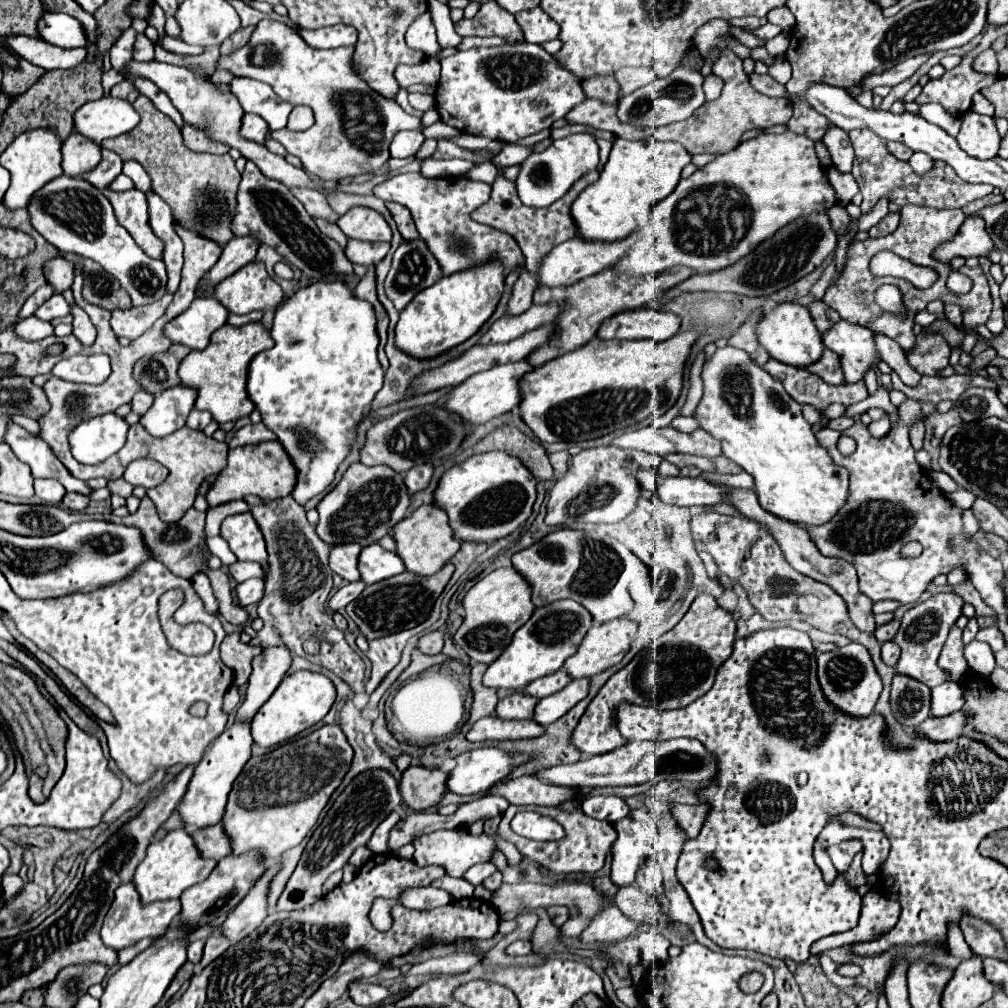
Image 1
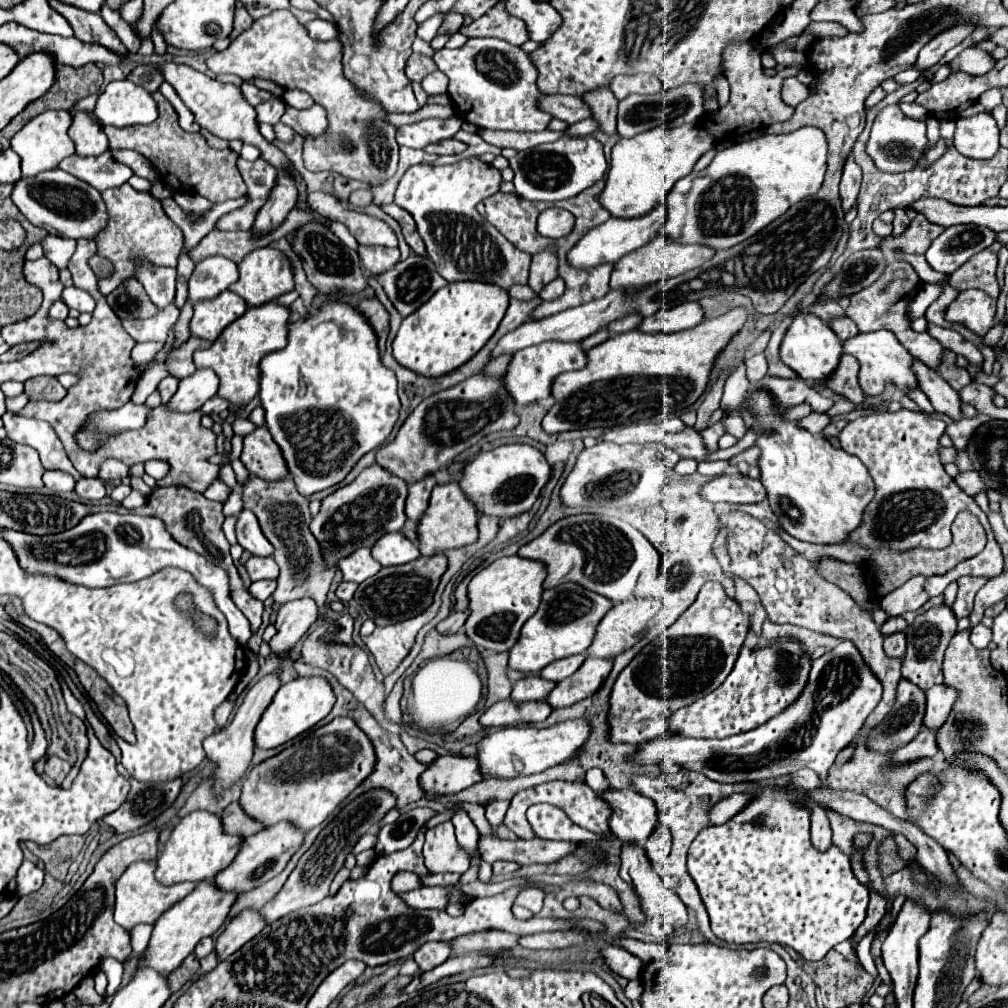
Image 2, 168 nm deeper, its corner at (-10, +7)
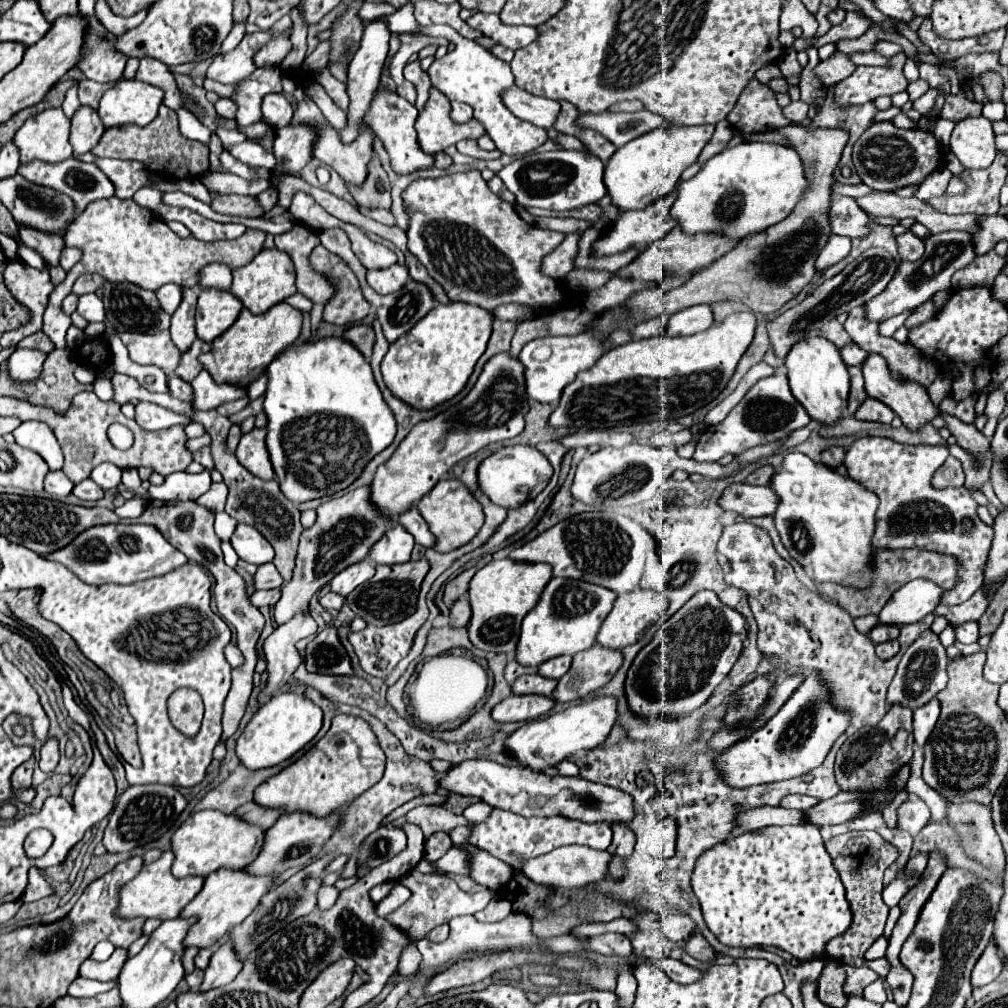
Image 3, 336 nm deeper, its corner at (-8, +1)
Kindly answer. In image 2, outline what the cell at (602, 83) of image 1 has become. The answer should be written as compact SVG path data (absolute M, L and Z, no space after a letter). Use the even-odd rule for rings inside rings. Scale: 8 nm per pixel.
M608 87L590 91L582 97L590 111L592 111L592 119L598 121L598 129L604 131L606 135L614 135L616 133L616 109L618 109L618 101L612 95L612 91Z

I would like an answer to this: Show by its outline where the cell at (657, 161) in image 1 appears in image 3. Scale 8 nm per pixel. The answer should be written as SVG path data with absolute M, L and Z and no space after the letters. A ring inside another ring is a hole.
M714 125L666 127L666 129L654 129L620 147L606 163L604 171L604 183L612 205L618 207L620 211L646 209L656 199L670 195L676 189L682 171L700 157L700 151L706 147L712 133Z

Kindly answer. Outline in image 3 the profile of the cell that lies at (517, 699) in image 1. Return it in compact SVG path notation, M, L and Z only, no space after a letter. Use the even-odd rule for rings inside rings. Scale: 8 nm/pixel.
M522 675L514 681L512 685L512 693L514 695L546 695L550 697L554 687L556 687L556 679L544 679L542 675Z

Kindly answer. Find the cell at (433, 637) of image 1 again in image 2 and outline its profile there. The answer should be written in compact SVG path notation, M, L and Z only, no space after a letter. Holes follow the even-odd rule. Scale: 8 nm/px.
M452 611L444 621L440 621L436 625L436 629L438 629L438 633L444 633L444 635L456 633L466 623L466 619L468 619L468 613L466 611Z

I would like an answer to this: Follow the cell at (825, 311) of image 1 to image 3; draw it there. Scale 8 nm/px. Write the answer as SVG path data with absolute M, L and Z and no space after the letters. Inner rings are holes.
M850 341L848 345L844 345L844 347L840 349L840 355L842 355L842 359L844 359L846 365L860 365L860 363L866 359L868 353L864 353L854 341Z

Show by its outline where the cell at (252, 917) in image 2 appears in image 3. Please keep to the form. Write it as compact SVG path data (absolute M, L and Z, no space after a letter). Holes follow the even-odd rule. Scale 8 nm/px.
M232 943L220 945L218 951L214 951L214 955L210 957L210 965L206 969L200 991L228 985L238 975L240 969L242 969L242 961L240 961L238 953L234 951L234 945Z

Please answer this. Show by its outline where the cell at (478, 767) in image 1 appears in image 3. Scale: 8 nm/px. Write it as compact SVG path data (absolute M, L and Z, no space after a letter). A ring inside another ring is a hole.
M598 697L590 699L582 705L572 705L566 711L554 713L546 719L536 719L530 723L524 723L518 731L508 735L504 747L512 757L520 761L520 765L532 769L532 771L548 771L556 767L560 761L566 761L578 751L590 751L604 743L608 737L612 725L616 721L616 699L612 697Z

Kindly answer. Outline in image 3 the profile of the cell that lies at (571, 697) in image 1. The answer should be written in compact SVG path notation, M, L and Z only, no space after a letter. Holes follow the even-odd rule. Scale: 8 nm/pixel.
M598 643L588 651L580 651L580 655L576 655L572 661L570 671L558 681L552 699L556 703L570 703L602 689L620 669L620 663L620 651L600 647Z

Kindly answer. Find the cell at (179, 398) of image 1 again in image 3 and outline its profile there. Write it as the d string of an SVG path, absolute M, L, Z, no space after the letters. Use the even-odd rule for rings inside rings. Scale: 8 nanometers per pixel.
M200 371L196 379L192 381L194 397L192 397L192 407L200 411L210 411L216 409L222 403L234 401L240 395L246 395L246 389L240 391L240 387L228 387L228 385L216 385L214 379L210 377L208 371Z

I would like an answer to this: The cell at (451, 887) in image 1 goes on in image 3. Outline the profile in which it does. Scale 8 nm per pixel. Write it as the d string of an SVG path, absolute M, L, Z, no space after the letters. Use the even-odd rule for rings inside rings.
M410 871L408 875L404 875L404 879L400 879L400 883L406 883L406 887L412 891L412 897L400 907L396 909L392 915L388 915L390 923L396 923L396 927L400 927L402 931L408 931L408 935L412 935L412 939L422 939L428 931L432 931L434 927L448 923L450 919L460 915L474 915L478 911L482 911L488 905L494 892L490 890L478 891L472 894L458 889L458 885L450 879L450 877L442 877L442 875L426 875L420 871Z

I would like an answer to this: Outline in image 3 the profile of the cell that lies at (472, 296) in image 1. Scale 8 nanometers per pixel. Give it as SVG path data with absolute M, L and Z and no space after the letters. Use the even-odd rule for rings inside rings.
M462 301L436 303L426 317L390 345L382 361L382 375L388 389L416 409L432 409L452 399L462 391L476 361L486 351L492 323L494 315L484 307Z

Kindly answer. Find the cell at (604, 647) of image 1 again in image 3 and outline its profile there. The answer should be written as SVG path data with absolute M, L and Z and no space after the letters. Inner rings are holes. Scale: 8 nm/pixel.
M636 589L636 591L630 591L628 595L620 595L614 603L614 609L608 613L608 617L604 619L600 631L598 631L598 643L602 647L608 647L608 649L624 649L632 643L636 643L642 635L642 631L656 623L658 617L666 611L668 603L666 603L666 597L662 593L656 593L656 591L646 591L646 589Z

